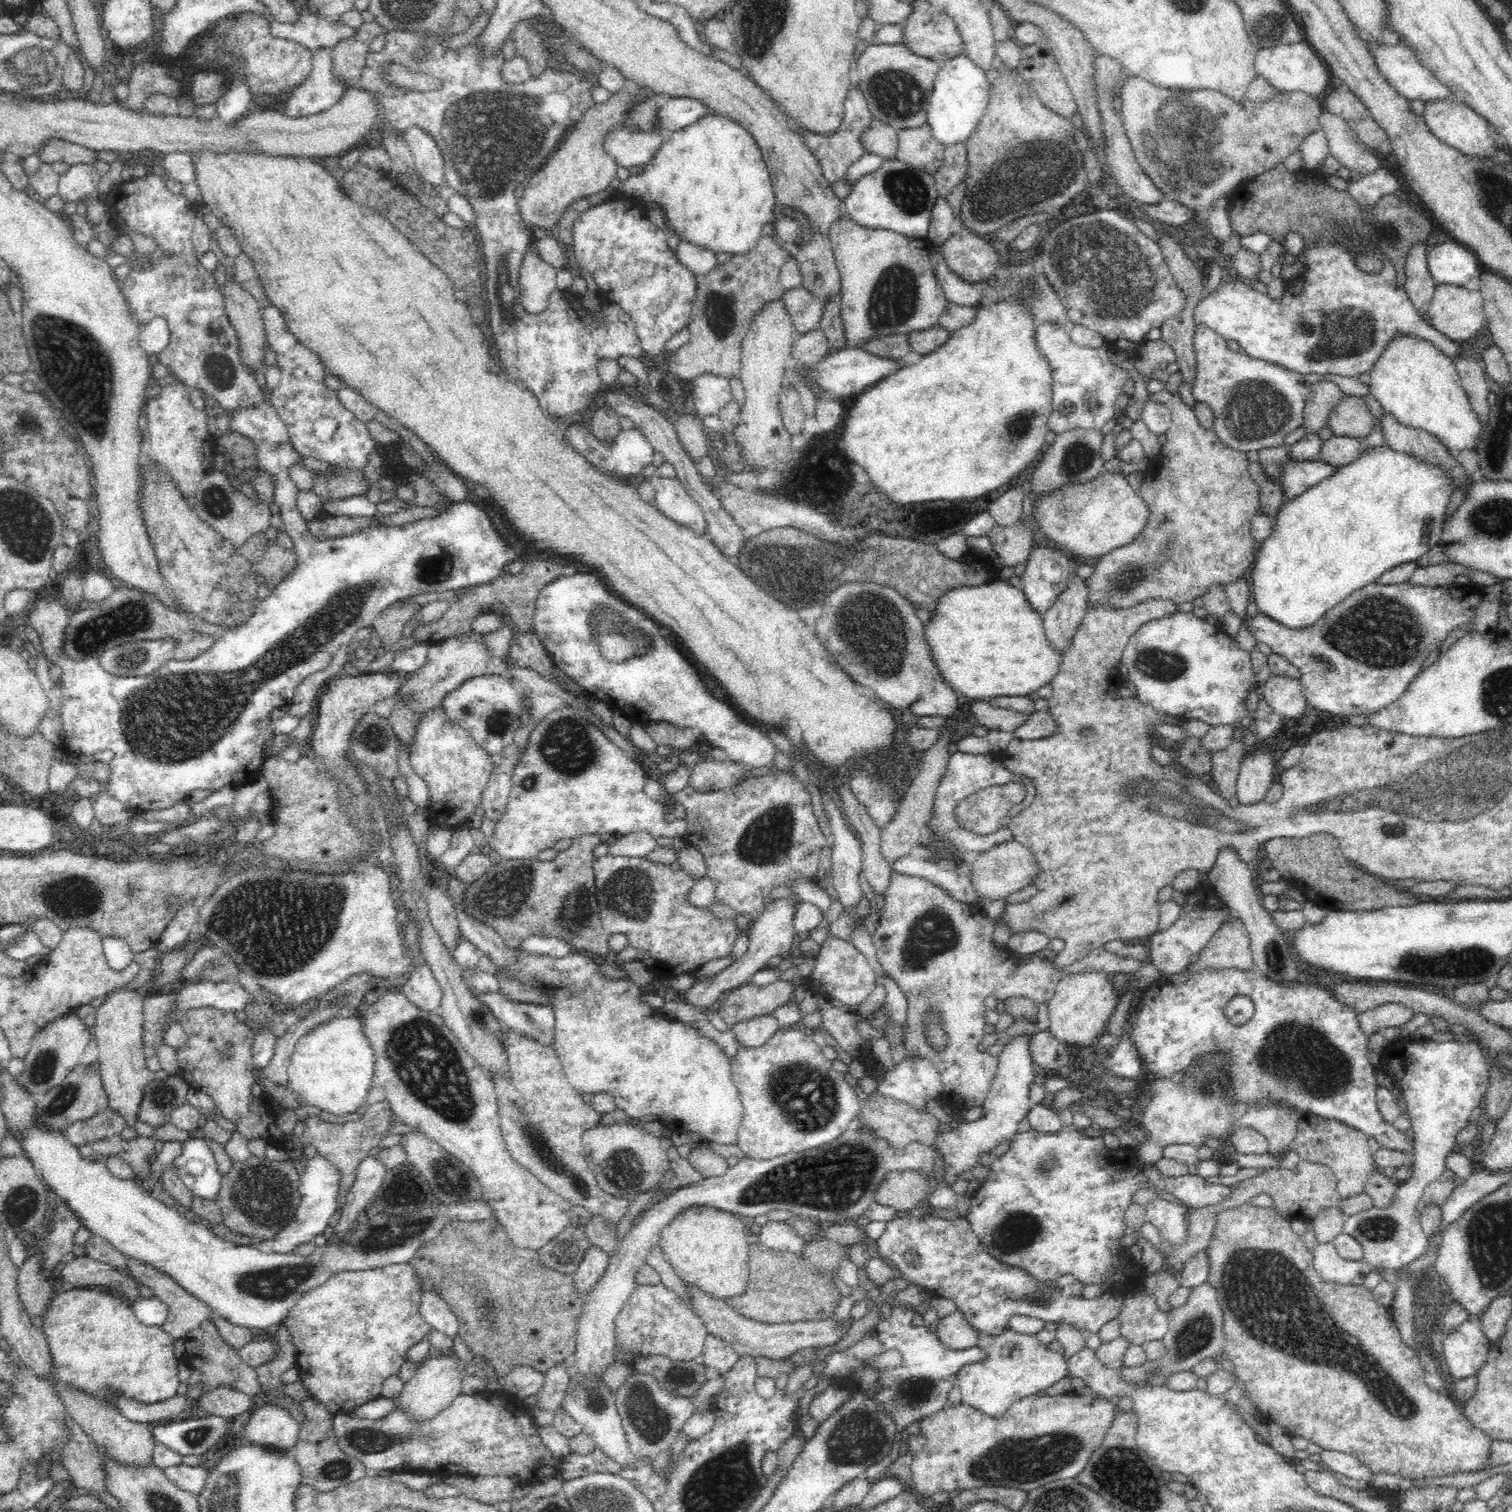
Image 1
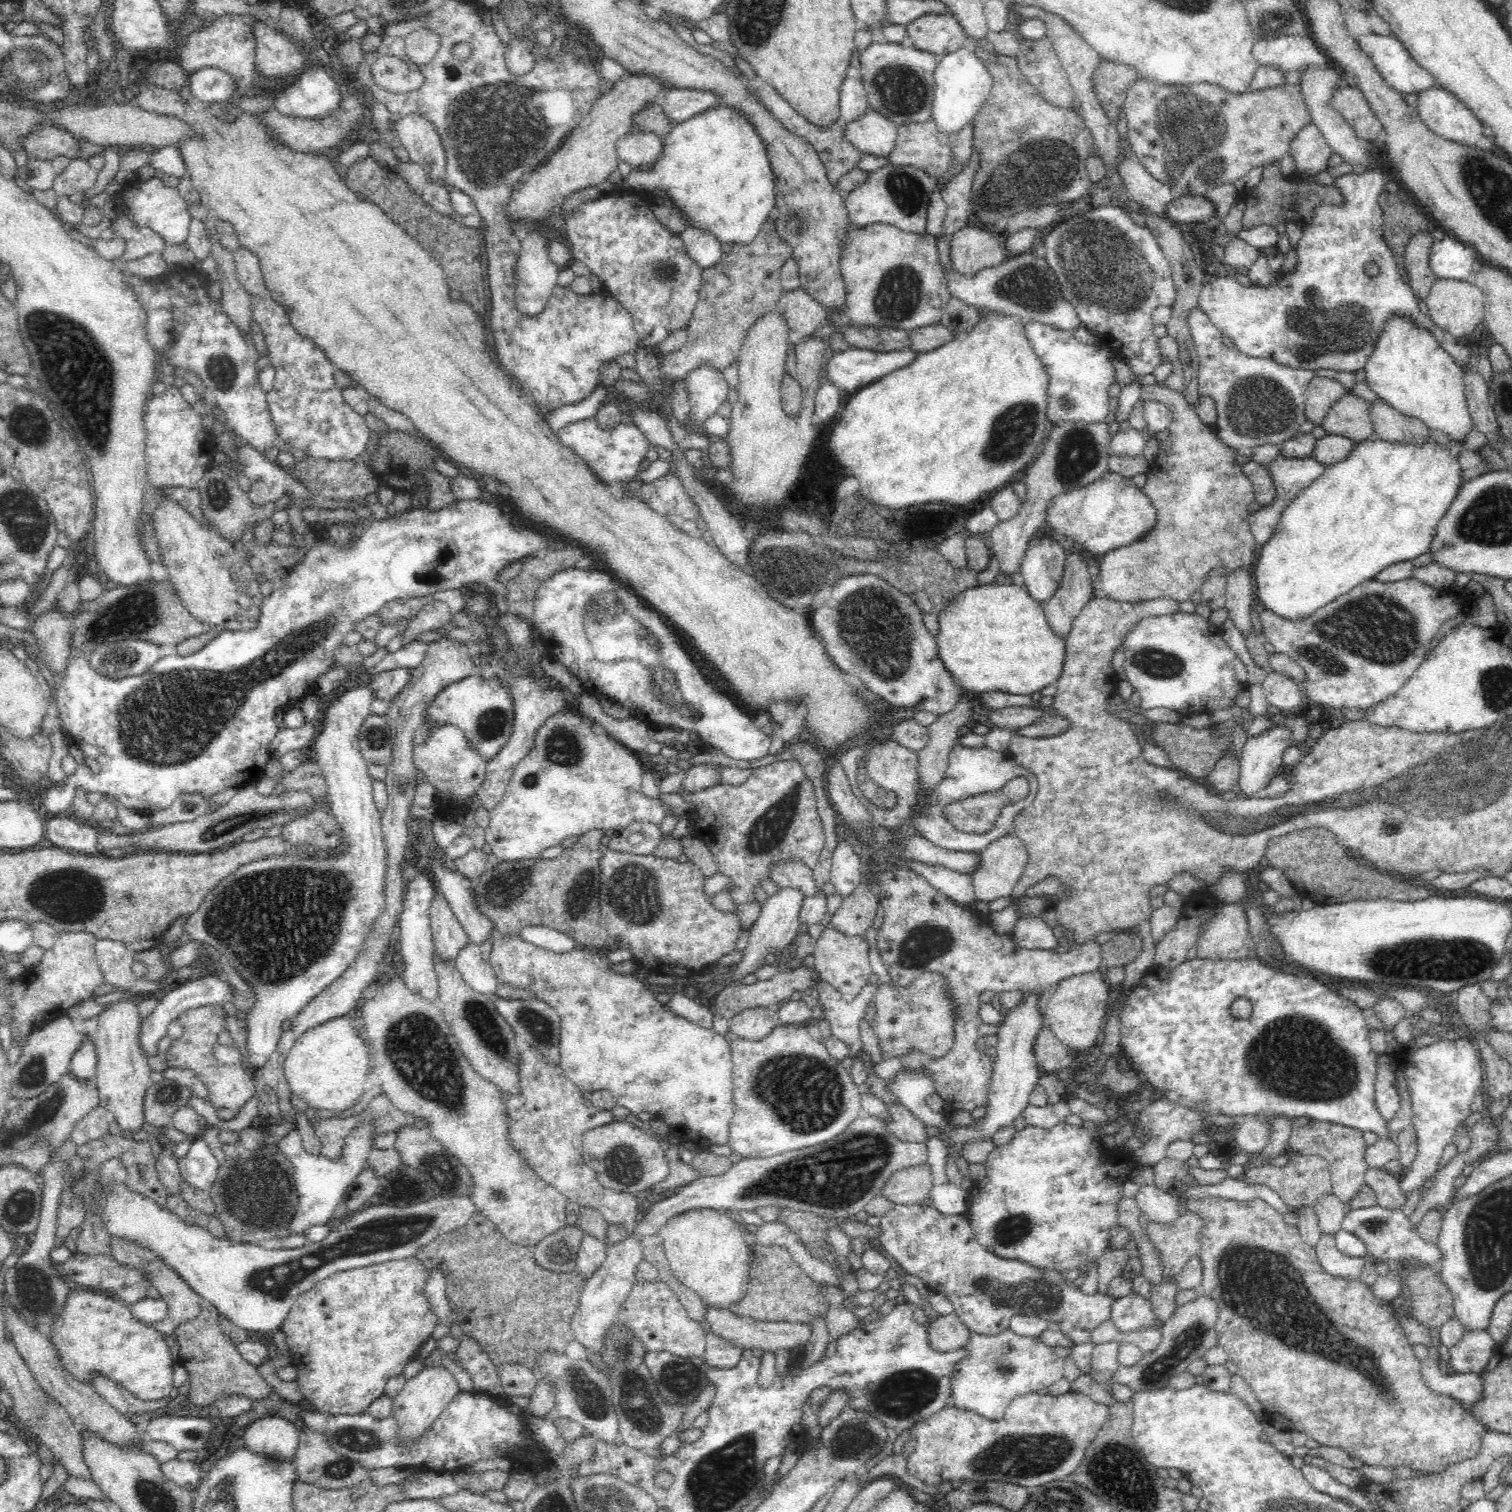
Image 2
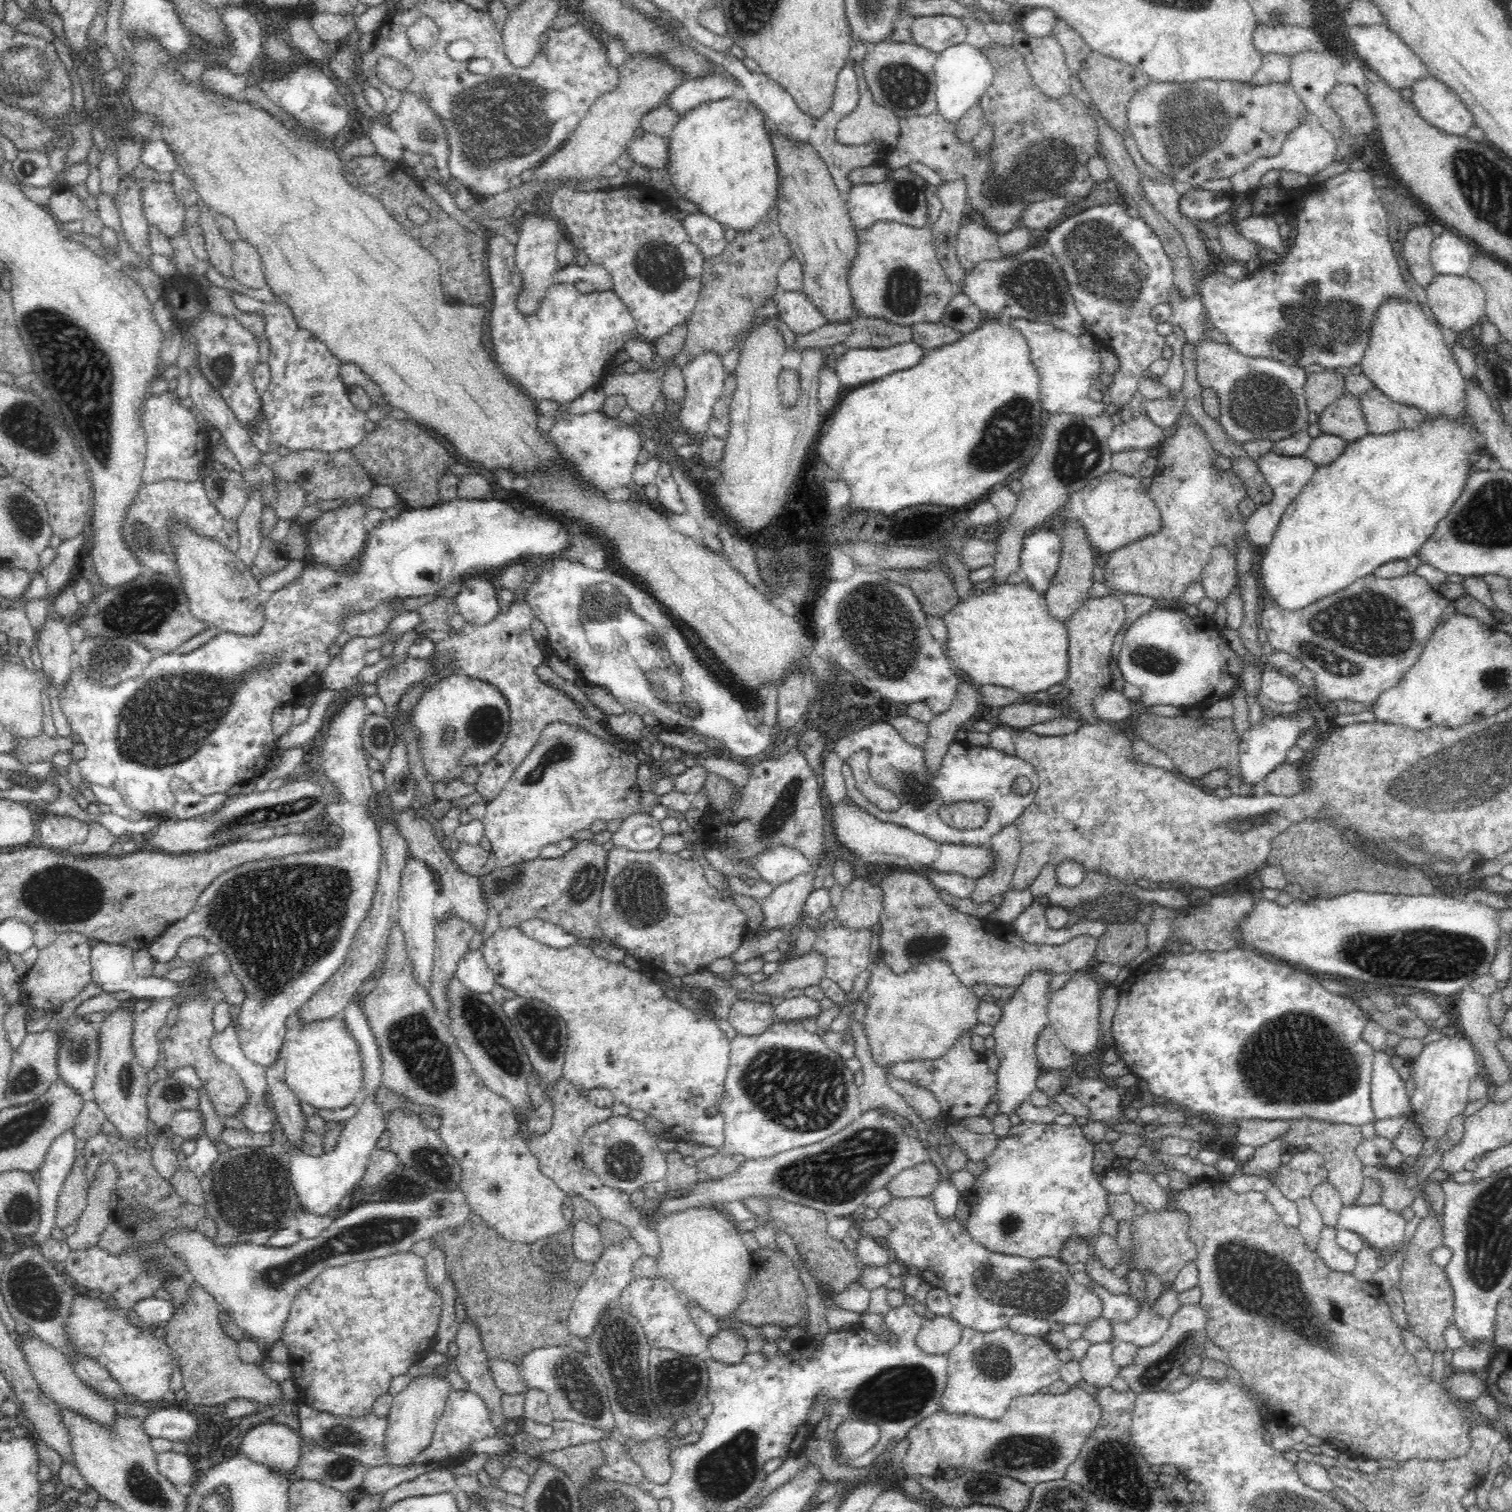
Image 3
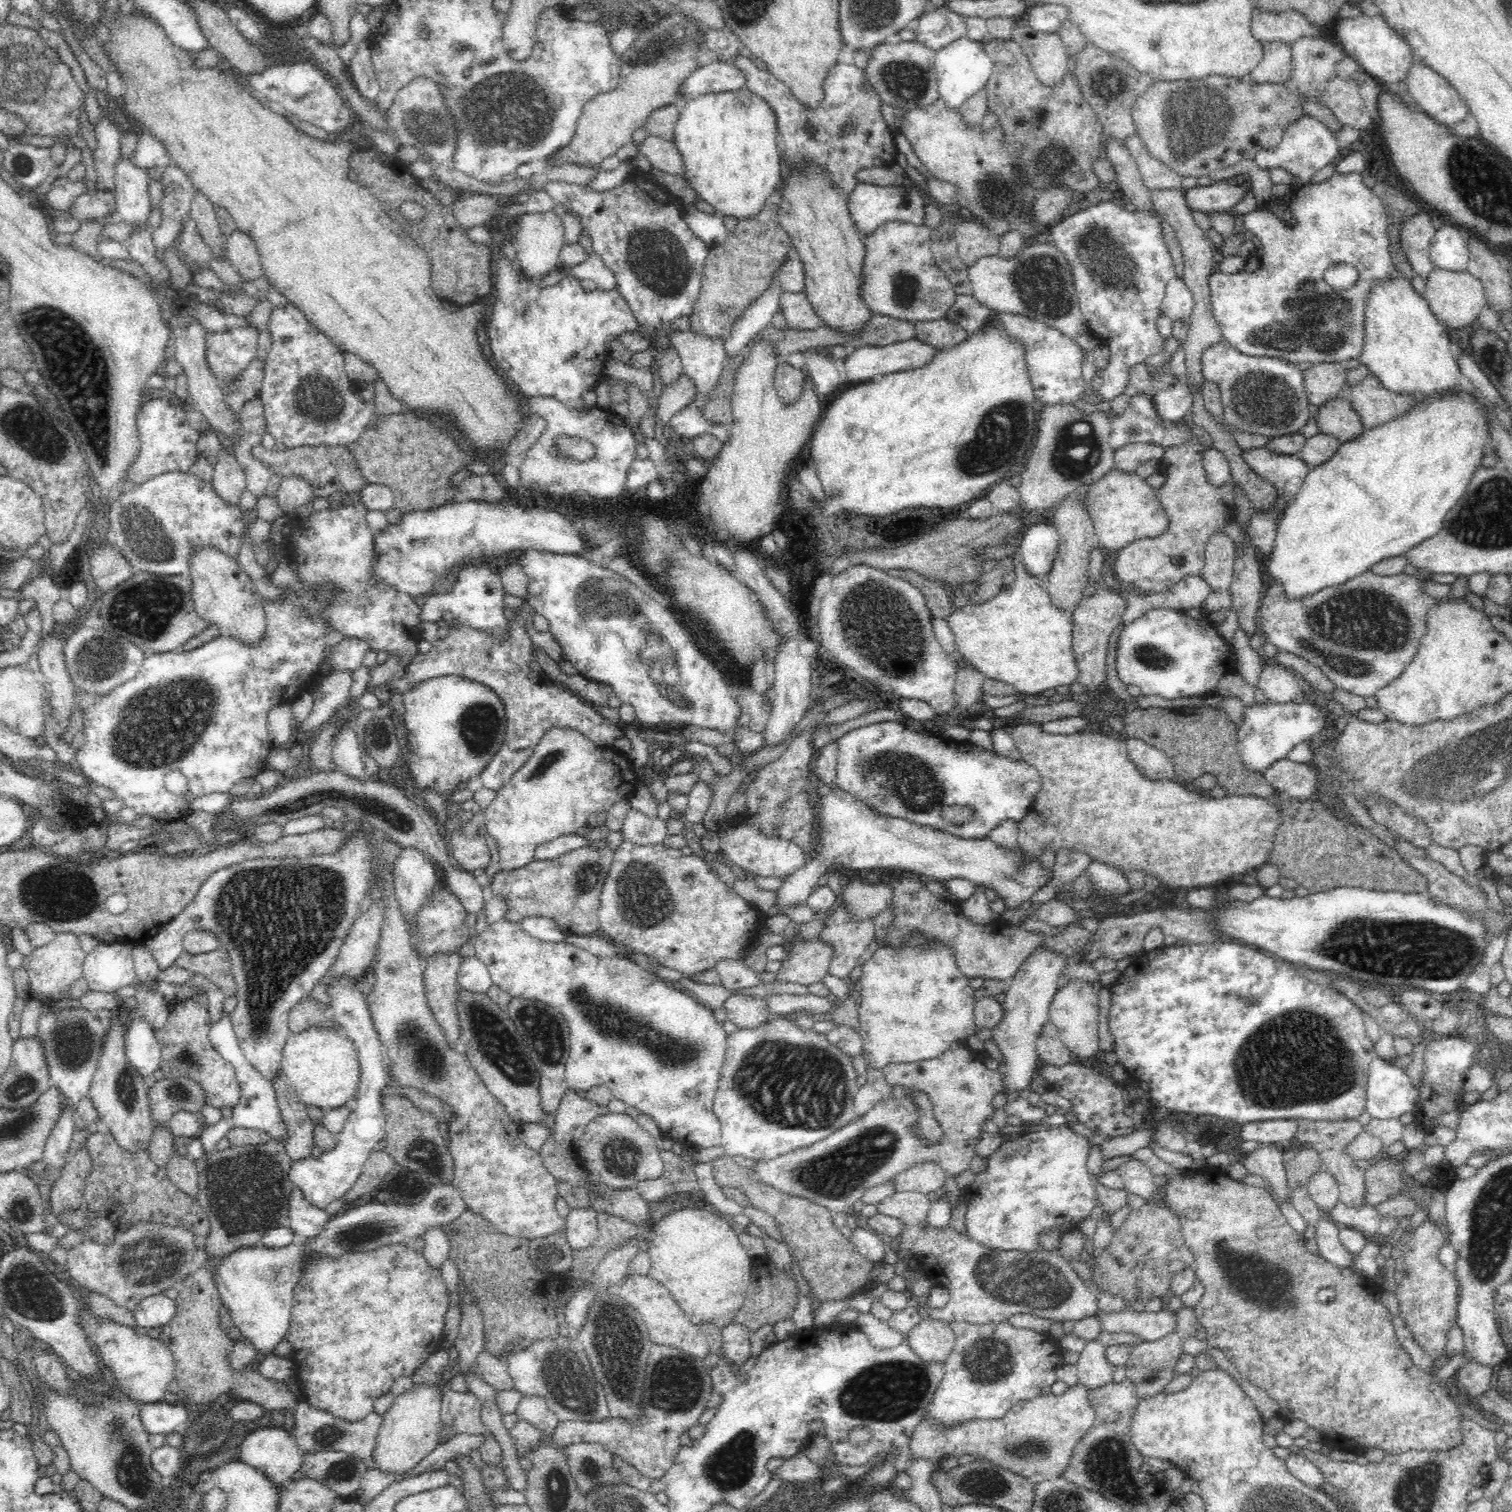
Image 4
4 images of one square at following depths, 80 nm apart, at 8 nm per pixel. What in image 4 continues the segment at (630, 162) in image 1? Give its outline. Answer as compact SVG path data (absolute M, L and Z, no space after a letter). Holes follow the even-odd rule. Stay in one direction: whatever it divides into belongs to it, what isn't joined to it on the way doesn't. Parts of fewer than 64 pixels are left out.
M647 134L644 141L637 145L637 152L642 165L659 168L670 174L684 174L683 158L673 140Z

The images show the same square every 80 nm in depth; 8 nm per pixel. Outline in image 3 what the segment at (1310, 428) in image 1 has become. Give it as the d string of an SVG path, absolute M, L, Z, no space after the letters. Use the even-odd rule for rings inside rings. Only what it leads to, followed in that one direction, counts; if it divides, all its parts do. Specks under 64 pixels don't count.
M1340 369L1308 374L1305 396L1309 412L1319 415L1336 398L1348 394L1345 378L1346 373Z

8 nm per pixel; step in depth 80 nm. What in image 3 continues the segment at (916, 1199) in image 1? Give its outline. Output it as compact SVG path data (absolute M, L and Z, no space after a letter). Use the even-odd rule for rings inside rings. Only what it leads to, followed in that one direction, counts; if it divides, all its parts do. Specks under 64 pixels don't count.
M929 1160L899 1172L885 1187L893 1198L930 1197L942 1178Z

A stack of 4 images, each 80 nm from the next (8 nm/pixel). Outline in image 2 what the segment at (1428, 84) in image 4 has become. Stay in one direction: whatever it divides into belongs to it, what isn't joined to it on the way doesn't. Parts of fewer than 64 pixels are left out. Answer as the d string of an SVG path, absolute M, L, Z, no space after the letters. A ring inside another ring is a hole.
M1434 86L1434 88L1418 92L1417 95L1417 113L1434 134L1466 146L1477 146L1482 136L1489 135L1486 126L1468 108L1468 105L1443 87Z

